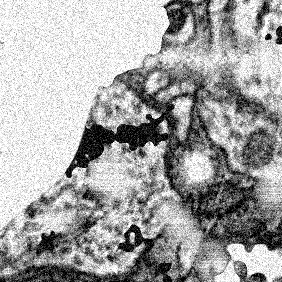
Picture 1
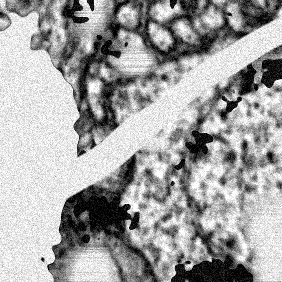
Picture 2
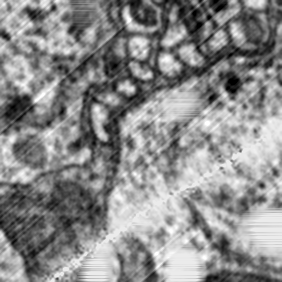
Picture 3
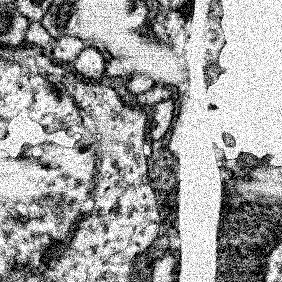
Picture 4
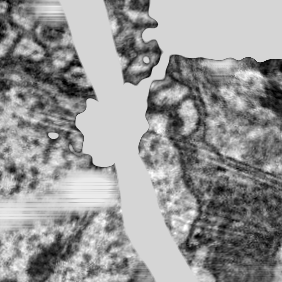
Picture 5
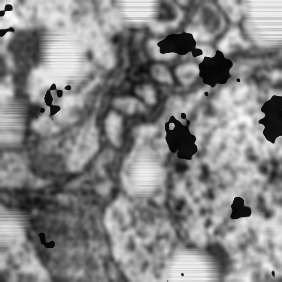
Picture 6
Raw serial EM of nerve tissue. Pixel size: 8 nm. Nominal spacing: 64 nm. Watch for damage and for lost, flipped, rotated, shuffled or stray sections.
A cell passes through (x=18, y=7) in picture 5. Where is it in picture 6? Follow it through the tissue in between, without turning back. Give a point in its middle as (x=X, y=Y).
(x=237, y=7)

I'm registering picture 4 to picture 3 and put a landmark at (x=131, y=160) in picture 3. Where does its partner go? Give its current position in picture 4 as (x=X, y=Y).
(x=132, y=153)

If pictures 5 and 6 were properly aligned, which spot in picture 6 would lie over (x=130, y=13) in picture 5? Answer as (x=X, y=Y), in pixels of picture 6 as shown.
(x=172, y=21)

